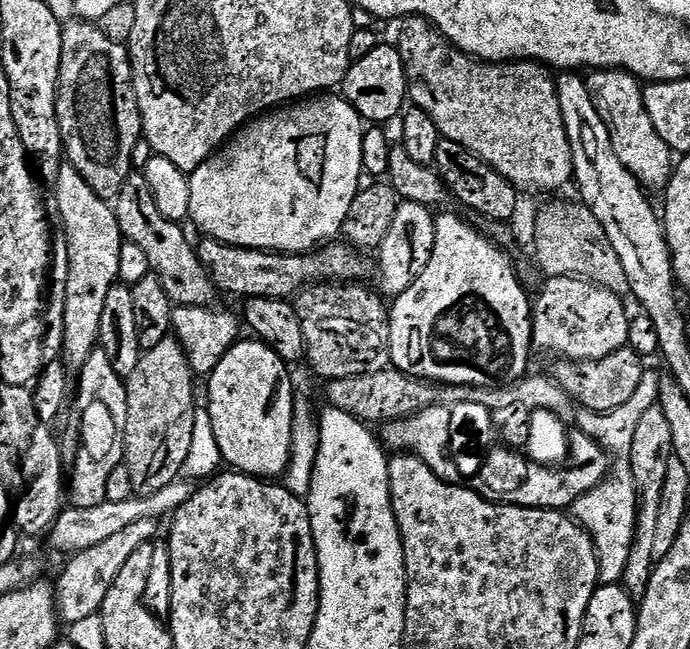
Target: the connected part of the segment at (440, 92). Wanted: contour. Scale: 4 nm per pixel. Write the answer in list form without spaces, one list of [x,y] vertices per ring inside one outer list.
[[[393,16],[387,21],[387,43],[396,48],[404,63],[407,95],[432,120],[443,139],[456,142],[498,171],[509,183],[524,188],[560,186],[572,180],[573,153],[568,151],[562,121],[554,99],[554,88],[539,63],[513,59],[511,62],[477,60],[451,44],[422,16]]]

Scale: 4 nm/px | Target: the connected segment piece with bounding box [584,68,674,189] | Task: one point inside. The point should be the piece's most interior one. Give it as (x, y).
(639, 149)

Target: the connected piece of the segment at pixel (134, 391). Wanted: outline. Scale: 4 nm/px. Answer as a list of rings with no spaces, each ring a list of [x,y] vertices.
[[[165,334],[153,348],[147,349],[138,366],[134,366],[134,374],[126,377],[122,463],[129,468],[133,485],[163,481],[169,474],[179,473],[186,462],[198,407],[195,382],[188,355],[172,334]]]

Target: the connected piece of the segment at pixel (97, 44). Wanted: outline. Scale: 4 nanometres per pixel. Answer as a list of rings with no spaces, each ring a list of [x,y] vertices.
[[[73,18],[62,27],[62,52],[60,54],[60,73],[56,79],[56,117],[60,127],[60,139],[67,163],[73,164],[92,184],[94,191],[101,194],[115,193],[121,179],[120,140],[128,140],[133,128],[139,125],[140,114],[136,110],[136,98],[130,83],[130,65],[126,59],[123,43],[115,44],[100,29],[99,23]]]

